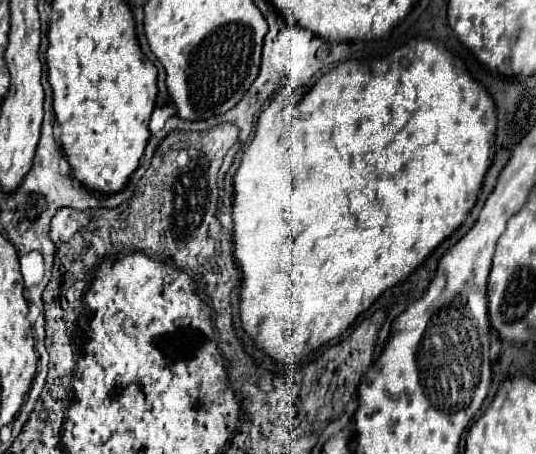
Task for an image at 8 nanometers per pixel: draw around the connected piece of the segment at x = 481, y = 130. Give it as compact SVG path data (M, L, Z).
M424 37L412 39L376 63L346 61L322 75L310 93L292 109L292 121L286 135L275 135L273 120L269 121L269 115L261 115L254 139L244 151L242 163L234 175L232 205L234 257L242 271L240 317L246 333L254 337L256 345L280 363L292 365L308 361L312 351L342 335L382 291L406 279L454 229L462 225L468 211L474 207L484 175L494 159L494 133L496 105L488 91L470 75L459 57Z

